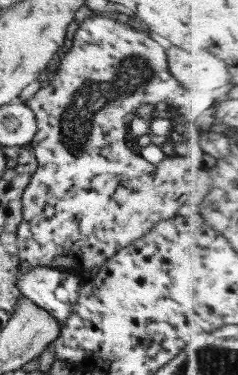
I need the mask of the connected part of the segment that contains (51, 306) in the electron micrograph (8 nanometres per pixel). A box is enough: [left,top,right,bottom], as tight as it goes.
[16,266,80,324]

